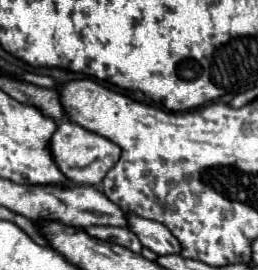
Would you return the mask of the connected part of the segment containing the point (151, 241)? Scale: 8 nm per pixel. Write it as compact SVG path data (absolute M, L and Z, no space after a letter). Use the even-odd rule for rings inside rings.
M129 214L129 228L139 236L141 244L155 254L181 254L181 244L177 244L177 238L163 224Z

